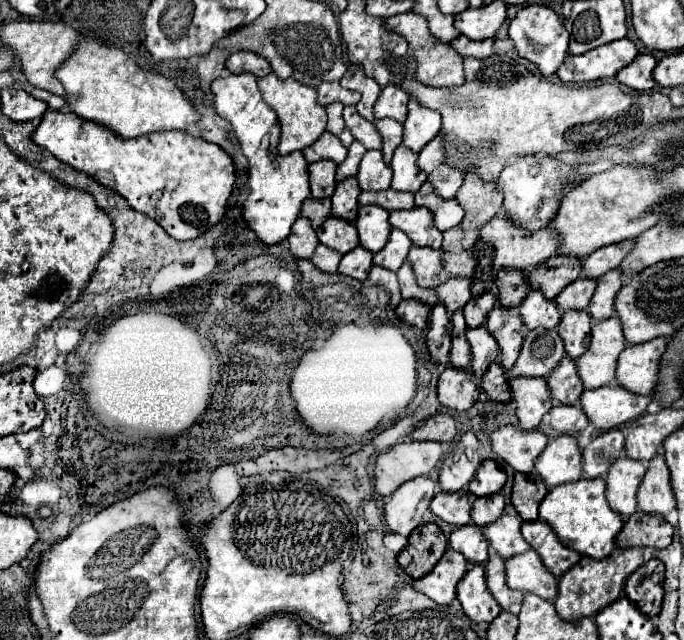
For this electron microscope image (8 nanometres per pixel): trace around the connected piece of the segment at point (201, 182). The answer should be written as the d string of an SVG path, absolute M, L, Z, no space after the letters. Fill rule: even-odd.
M47 110L43 114L41 124L33 132L33 142L39 144L41 148L49 150L57 160L63 160L65 164L73 166L75 170L85 172L97 184L103 184L105 188L119 192L129 202L129 206L133 210L151 216L175 240L195 240L195 238L203 236L207 228L217 226L225 216L227 200L229 200L233 184L235 184L231 156L217 144L205 142L201 138L193 138L191 134L181 132L181 130L151 132L151 134L145 134L139 138L121 140L117 134L113 134L105 126L83 120L83 118L75 116L75 112ZM155 194L159 194L159 200L153 200Z

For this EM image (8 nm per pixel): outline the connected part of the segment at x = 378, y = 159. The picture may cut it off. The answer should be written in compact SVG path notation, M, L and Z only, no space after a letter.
M367 150L359 166L359 186L361 190L387 190L393 178L391 168L383 162L381 150Z

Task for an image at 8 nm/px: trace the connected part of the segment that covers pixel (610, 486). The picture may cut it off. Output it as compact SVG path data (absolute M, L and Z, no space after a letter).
M619 458L611 464L609 476L607 476L607 490L605 498L609 506L619 512L623 518L629 518L637 512L637 488L645 476L645 464L631 460L631 458Z

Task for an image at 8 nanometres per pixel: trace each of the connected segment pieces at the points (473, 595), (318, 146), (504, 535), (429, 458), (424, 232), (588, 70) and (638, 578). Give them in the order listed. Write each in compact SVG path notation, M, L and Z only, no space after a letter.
M475 564L467 570L463 580L457 584L457 598L463 606L463 612L473 622L487 622L491 624L499 612L501 606L491 596L487 584L485 584L485 570L483 566Z
M325 132L315 144L311 144L307 150L303 150L305 160L311 162L319 162L319 160L333 160L337 164L341 164L347 156L347 148L339 142L337 136Z
M505 514L497 522L485 526L483 534L499 556L509 558L509 556L529 550L529 544L521 536L521 524L523 524L523 520L519 516Z
M401 442L395 444L393 448L389 448L387 452L377 456L377 464L375 464L375 490L381 496L391 496L401 484L417 478L417 476L427 476L437 462L441 460L443 454L443 446L439 442Z
M411 208L407 212L391 212L389 222L393 228L403 230L415 246L431 246L431 248L441 248L443 234L431 224L431 212L427 208Z
M621 38L617 42L609 42L581 56L567 56L557 76L561 82L595 82L603 78L615 76L621 68L631 64L637 56L637 48L631 40Z
M655 558L639 566L627 578L627 584L625 584L627 598L649 618L661 612L663 578L665 578L665 566L661 564L661 560L655 560Z

